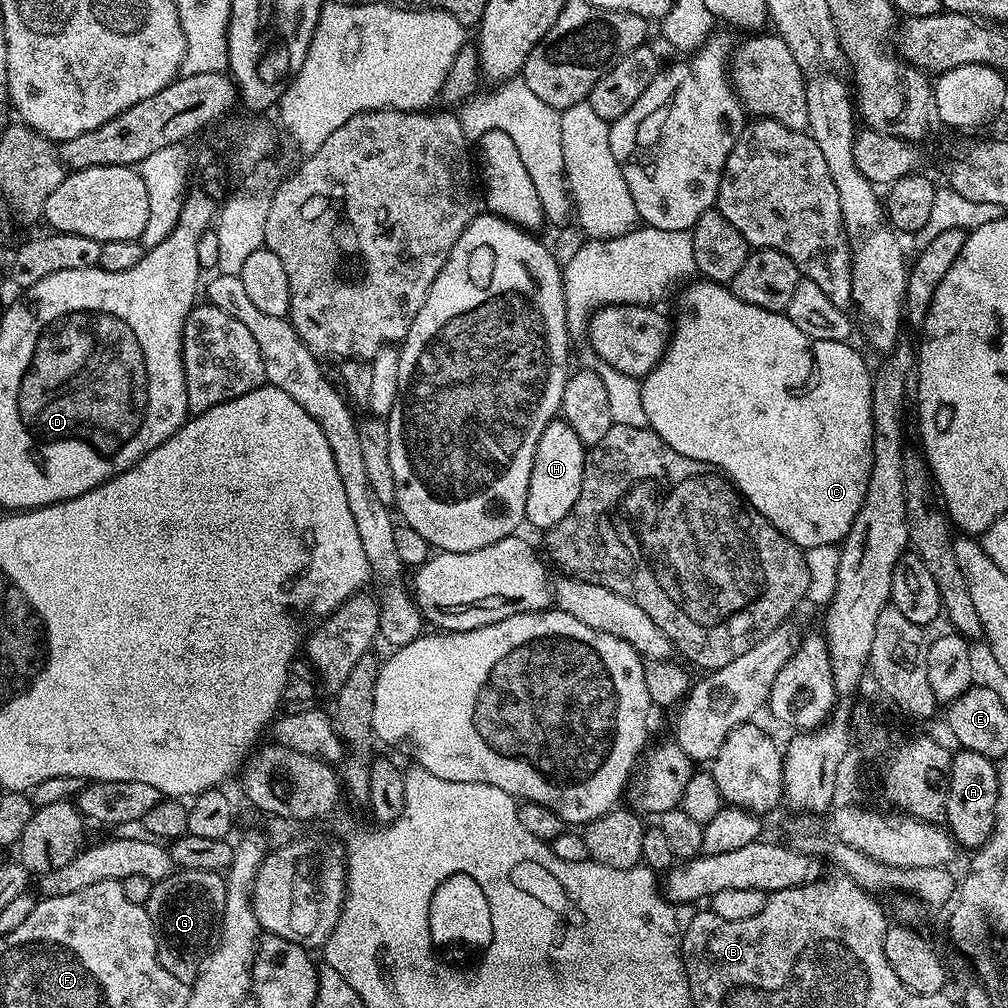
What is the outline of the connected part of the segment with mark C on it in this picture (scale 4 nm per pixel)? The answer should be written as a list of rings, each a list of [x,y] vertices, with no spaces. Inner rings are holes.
[[[700,278],[695,282],[689,283],[685,288],[688,289],[685,290],[684,297],[680,300],[680,317],[674,320],[674,331],[671,333],[671,340],[668,343],[668,348],[665,350],[664,356],[657,362],[656,368],[647,376],[643,377],[640,386],[642,390],[642,406],[646,406],[648,427],[651,428],[653,432],[660,435],[670,447],[674,450],[678,450],[678,454],[686,454],[686,458],[694,458],[703,464],[710,464],[713,468],[723,473],[723,475],[735,485],[741,497],[743,497],[751,507],[755,508],[756,511],[762,513],[762,515],[784,535],[786,540],[794,542],[797,546],[805,550],[812,547],[826,546],[827,544],[839,545],[847,538],[850,526],[854,526],[854,518],[858,514],[858,510],[866,498],[868,479],[870,478],[870,470],[872,469],[872,372],[870,368],[864,365],[863,358],[851,348],[853,346],[851,343],[812,340],[806,334],[802,334],[802,330],[798,330],[798,326],[794,326],[794,322],[790,322],[790,318],[785,313],[762,310],[762,306],[752,306],[750,302],[742,302],[733,294],[731,287],[716,284],[713,280]]]

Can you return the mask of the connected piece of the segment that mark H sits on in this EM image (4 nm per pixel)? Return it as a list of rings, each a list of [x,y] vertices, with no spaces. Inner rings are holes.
[[[563,418],[549,422],[546,430],[542,430],[542,438],[538,438],[538,446],[534,450],[534,462],[530,470],[530,486],[526,490],[525,521],[536,528],[547,530],[552,528],[578,502],[582,490],[582,474],[586,459],[586,445],[580,441],[578,434]]]

